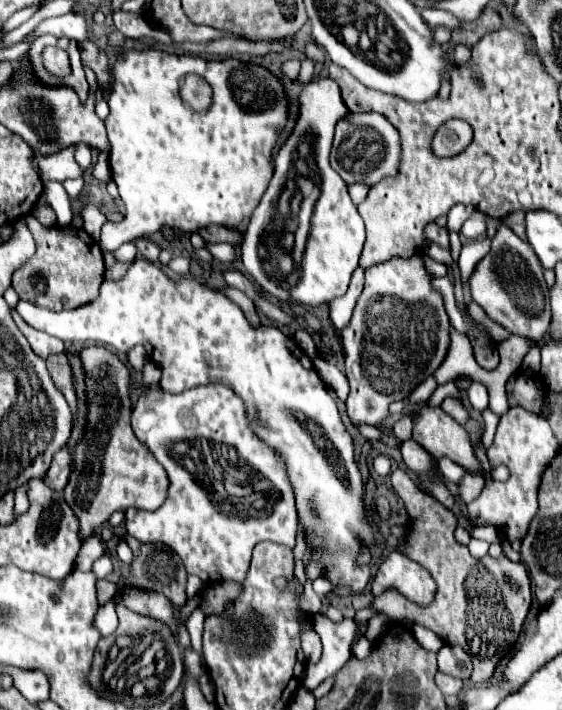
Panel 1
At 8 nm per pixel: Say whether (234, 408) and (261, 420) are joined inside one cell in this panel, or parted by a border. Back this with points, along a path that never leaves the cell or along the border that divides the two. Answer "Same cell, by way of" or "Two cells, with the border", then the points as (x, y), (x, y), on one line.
Two cells, with the border (172, 394), (179, 394), (196, 386), (203, 386), (209, 383), (227, 384), (245, 402), (254, 432), (273, 449), (281, 452), (295, 493)

